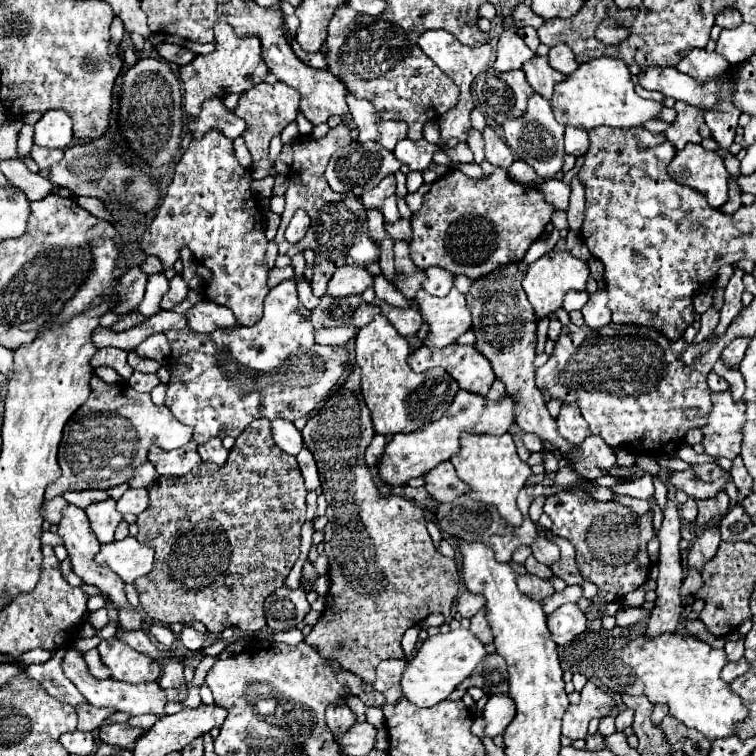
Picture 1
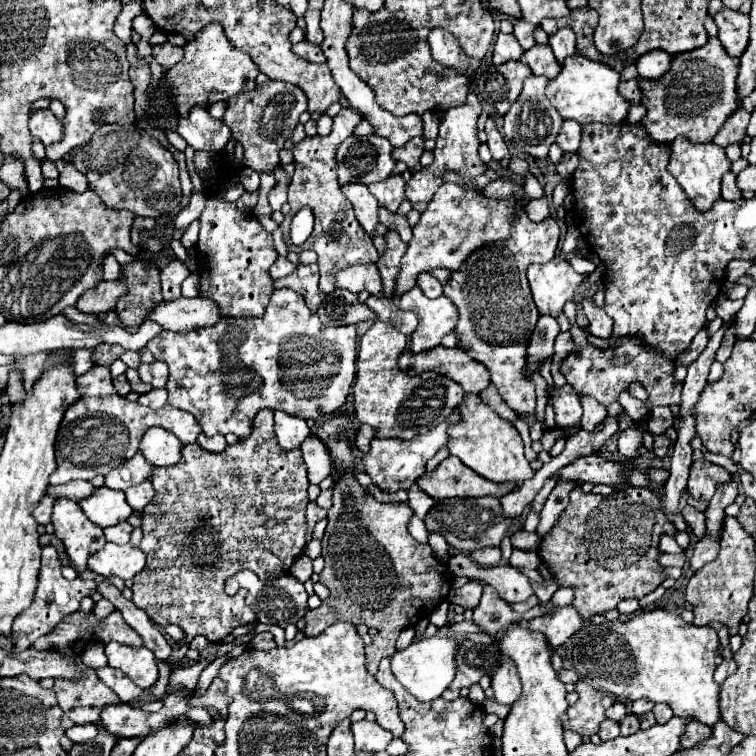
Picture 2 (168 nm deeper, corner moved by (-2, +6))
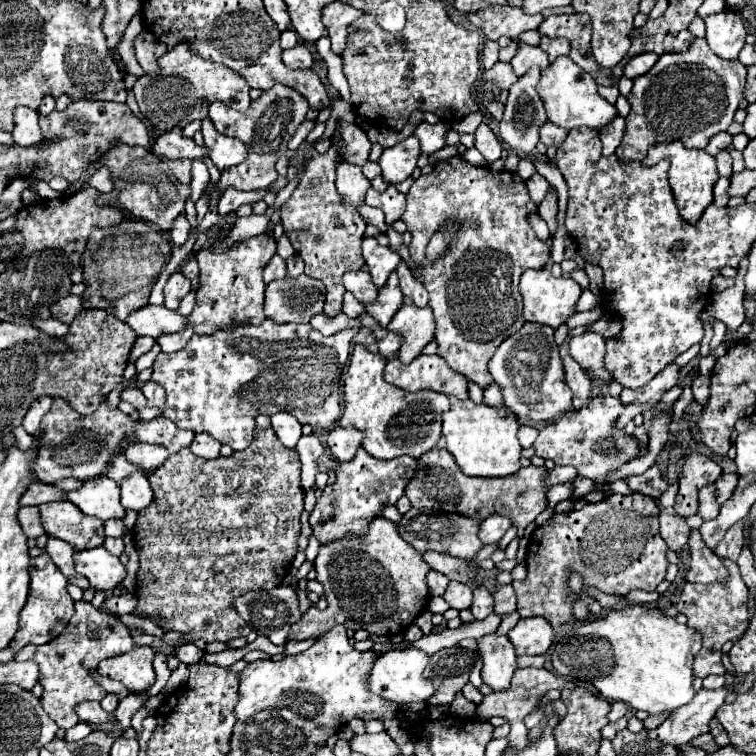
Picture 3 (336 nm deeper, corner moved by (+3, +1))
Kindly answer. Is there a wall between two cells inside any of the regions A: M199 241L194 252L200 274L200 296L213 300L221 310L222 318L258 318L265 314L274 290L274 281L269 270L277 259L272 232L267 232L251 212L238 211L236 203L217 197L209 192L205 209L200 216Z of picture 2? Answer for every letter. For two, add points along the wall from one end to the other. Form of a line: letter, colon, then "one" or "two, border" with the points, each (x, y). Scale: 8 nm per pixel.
A: one

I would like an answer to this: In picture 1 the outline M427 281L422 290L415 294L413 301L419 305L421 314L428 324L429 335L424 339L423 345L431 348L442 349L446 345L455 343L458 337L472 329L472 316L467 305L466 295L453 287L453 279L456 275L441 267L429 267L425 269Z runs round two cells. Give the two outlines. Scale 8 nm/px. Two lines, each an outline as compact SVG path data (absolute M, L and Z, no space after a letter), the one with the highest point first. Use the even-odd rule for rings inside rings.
M435 266L425 269L425 272L427 281L423 284L422 290L427 290L427 293L436 297L448 295L450 289L453 288L453 279L456 275L451 274L451 271Z
M453 287L448 295L436 297L427 290L420 290L413 301L419 305L421 314L428 324L429 335L423 345L442 349L455 343L458 337L472 329L472 316L466 295Z

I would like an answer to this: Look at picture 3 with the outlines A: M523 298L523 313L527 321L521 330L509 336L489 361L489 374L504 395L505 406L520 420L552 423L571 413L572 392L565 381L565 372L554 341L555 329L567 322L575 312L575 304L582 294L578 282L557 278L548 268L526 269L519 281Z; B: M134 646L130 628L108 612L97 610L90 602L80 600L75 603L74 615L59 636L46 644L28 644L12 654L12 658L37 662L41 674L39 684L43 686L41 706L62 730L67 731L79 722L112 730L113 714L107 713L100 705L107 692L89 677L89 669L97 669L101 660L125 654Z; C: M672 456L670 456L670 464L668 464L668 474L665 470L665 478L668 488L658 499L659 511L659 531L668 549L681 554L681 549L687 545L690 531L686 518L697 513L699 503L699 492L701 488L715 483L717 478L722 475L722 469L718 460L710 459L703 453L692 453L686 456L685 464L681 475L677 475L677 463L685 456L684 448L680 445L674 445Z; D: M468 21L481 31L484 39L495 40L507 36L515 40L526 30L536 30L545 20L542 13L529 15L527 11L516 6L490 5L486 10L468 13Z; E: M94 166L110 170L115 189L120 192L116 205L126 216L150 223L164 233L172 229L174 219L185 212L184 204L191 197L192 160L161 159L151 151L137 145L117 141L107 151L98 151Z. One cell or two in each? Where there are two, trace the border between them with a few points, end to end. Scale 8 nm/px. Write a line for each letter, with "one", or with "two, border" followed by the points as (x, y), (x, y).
A: two, border (527, 321), (547, 324), (554, 329)
B: two, border (99, 701), (81, 701), (75, 707), (76, 716), (79, 721)
C: two, border (678, 476), (678, 489), (672, 506), (677, 513), (685, 518)
D: one
E: two, border (163, 160), (173, 175), (179, 181), (188, 185)

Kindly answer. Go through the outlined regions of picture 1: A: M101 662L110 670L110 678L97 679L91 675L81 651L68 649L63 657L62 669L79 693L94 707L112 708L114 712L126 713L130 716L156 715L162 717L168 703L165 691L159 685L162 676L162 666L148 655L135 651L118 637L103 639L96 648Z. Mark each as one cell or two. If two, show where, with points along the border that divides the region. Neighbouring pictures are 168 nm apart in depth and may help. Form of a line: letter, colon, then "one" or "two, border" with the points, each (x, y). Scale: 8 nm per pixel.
A: two, border (109, 678), (136, 683), (151, 680), (158, 682)

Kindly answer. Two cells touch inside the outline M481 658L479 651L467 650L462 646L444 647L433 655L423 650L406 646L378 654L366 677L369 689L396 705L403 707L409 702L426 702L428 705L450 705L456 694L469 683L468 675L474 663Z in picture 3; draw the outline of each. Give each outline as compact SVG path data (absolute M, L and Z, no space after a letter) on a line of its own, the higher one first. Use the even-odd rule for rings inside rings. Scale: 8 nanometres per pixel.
M457 645L444 647L431 655L427 676L435 686L435 694L427 704L450 705L456 694L469 683L468 675L478 658L481 658L479 651L473 652Z
M406 646L403 649L392 649L378 654L377 659L369 670L366 677L369 689L378 694L381 698L386 698L396 705L403 707L409 702L428 702L429 698L435 694L435 686L427 676L427 667L431 661L431 655L415 647Z

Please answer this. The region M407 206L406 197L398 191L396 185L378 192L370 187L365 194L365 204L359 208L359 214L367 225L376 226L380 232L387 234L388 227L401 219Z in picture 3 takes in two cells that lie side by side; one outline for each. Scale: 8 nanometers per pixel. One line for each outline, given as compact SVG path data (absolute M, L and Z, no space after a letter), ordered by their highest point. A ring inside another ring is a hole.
M396 185L388 186L387 190L383 192L378 192L378 190L370 187L365 194L365 204L382 210L389 226L394 221L401 219L407 206L405 195L397 190Z
M364 204L359 208L359 214L367 225L376 226L380 232L387 234L389 225L386 223L385 214L382 210Z

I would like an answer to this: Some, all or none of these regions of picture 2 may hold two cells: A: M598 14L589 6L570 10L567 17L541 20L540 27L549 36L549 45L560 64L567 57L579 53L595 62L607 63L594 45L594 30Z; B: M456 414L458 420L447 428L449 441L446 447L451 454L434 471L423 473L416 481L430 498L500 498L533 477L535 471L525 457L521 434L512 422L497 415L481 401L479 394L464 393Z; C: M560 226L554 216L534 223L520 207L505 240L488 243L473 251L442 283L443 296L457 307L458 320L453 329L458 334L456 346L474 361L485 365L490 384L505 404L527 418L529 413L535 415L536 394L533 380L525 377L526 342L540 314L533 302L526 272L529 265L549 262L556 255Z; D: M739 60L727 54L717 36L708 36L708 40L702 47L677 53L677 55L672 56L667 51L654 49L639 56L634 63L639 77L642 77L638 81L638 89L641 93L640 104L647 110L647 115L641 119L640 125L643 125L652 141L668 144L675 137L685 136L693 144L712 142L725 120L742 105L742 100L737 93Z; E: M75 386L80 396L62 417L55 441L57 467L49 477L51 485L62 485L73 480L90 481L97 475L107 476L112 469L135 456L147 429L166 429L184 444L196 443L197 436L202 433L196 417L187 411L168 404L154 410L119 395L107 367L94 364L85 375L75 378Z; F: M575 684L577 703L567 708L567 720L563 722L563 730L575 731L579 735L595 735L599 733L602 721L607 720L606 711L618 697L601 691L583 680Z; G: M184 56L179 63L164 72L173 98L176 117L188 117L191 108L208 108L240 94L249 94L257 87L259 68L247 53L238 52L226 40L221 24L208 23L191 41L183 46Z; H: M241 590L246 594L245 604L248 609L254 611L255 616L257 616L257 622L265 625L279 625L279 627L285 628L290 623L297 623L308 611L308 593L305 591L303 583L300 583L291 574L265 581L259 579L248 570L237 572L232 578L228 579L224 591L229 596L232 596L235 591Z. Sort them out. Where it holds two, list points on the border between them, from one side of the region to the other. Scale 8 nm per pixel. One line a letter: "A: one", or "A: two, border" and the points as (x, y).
A: two, border (549, 36), (561, 28), (570, 28), (575, 36), (576, 52)
B: two, border (451, 454), (488, 480), (496, 482), (513, 481), (517, 486)
C: one
D: two, border (673, 56), (668, 68), (661, 76), (654, 79), (642, 79)
E: one
F: one
G: one
H: one

